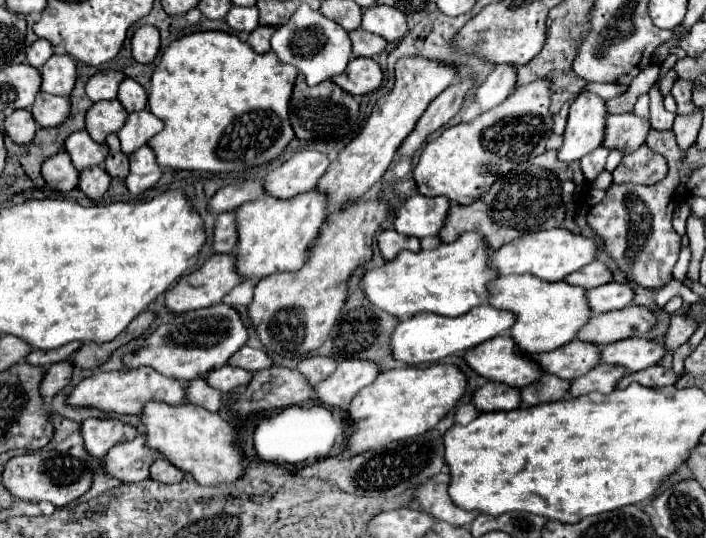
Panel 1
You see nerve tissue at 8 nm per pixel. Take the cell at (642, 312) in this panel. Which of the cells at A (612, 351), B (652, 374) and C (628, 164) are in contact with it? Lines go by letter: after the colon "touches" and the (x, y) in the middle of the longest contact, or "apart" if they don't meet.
A: touches (624, 339)
B: apart
C: apart

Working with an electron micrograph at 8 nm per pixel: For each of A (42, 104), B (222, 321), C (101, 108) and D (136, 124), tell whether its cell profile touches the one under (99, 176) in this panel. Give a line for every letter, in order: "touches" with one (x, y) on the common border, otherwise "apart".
A: apart
B: apart
C: apart
D: apart

